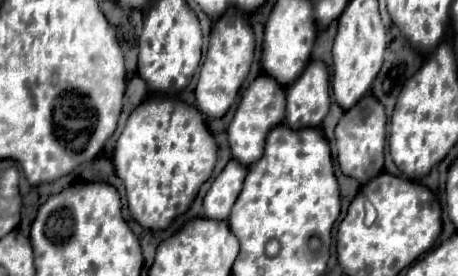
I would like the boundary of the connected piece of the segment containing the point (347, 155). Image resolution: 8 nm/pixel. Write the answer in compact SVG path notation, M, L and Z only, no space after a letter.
M366 96L358 108L352 108L342 116L336 126L336 150L338 150L338 164L340 170L358 180L360 184L370 182L382 172L384 166L384 144L386 144L386 114L382 104L374 100L374 96Z

